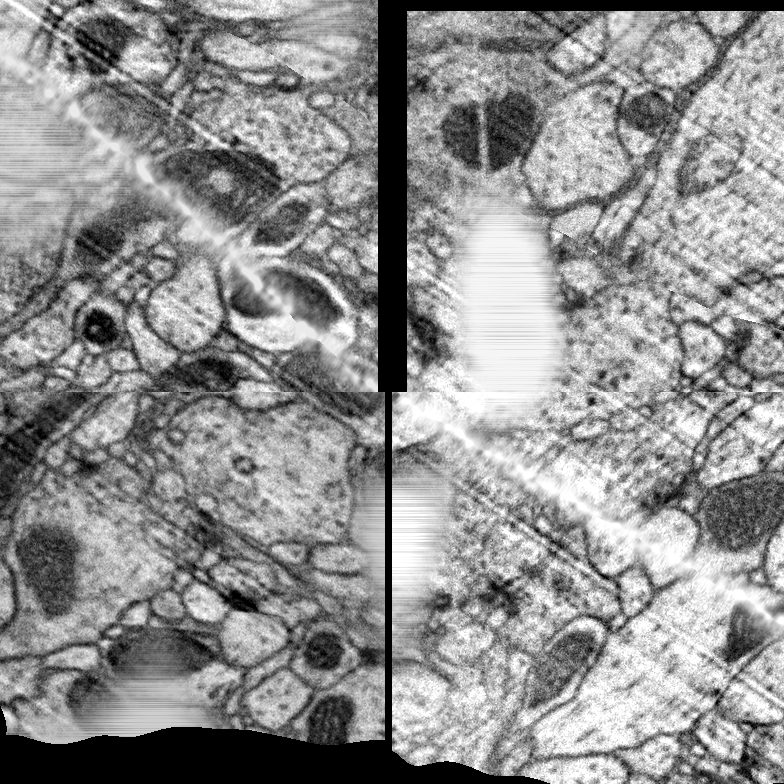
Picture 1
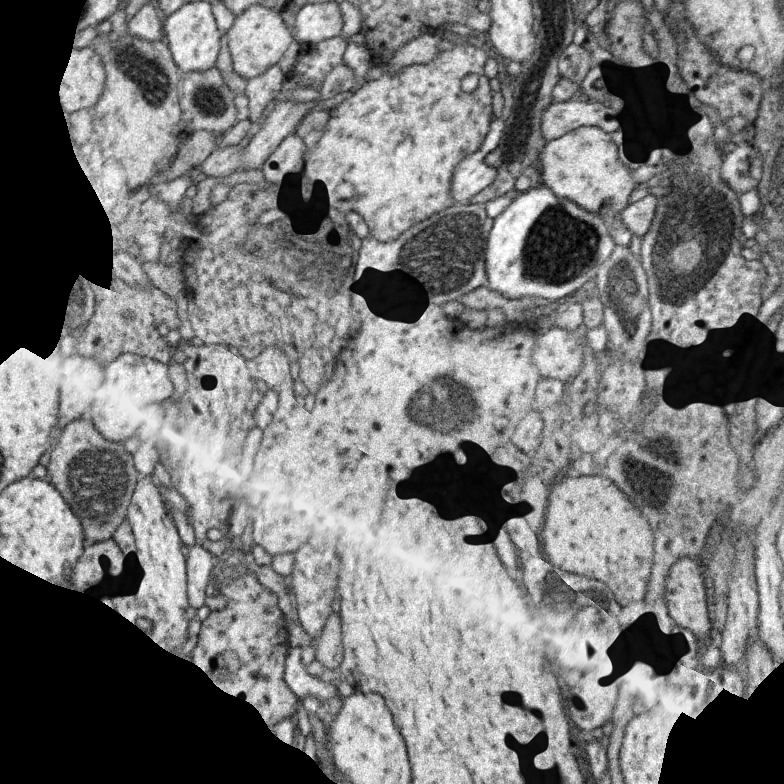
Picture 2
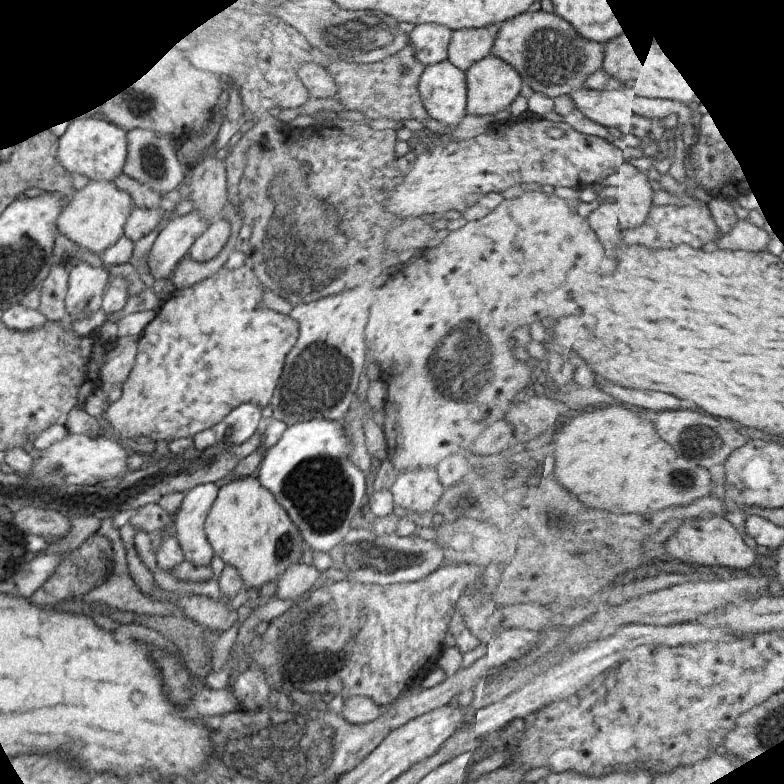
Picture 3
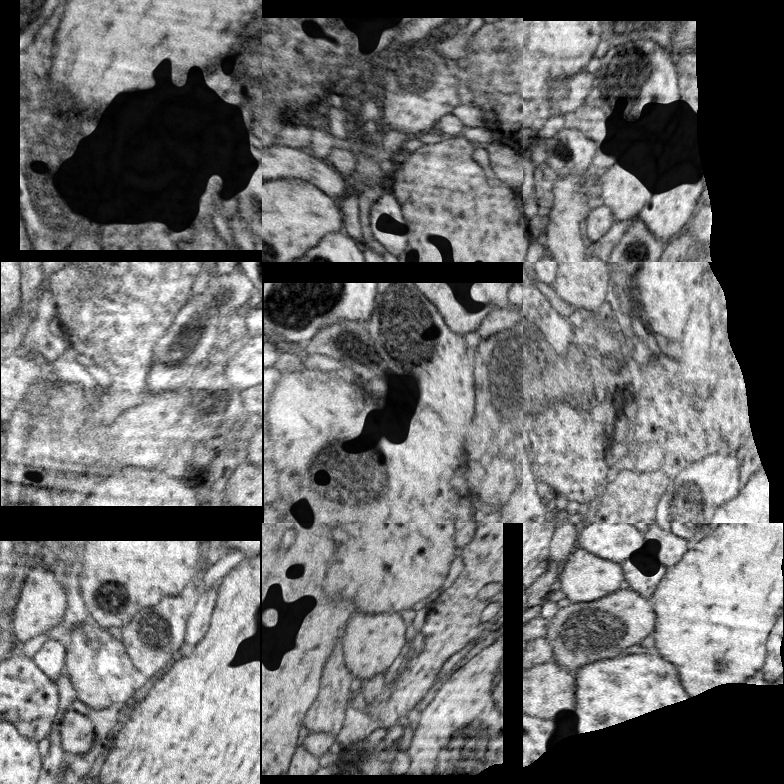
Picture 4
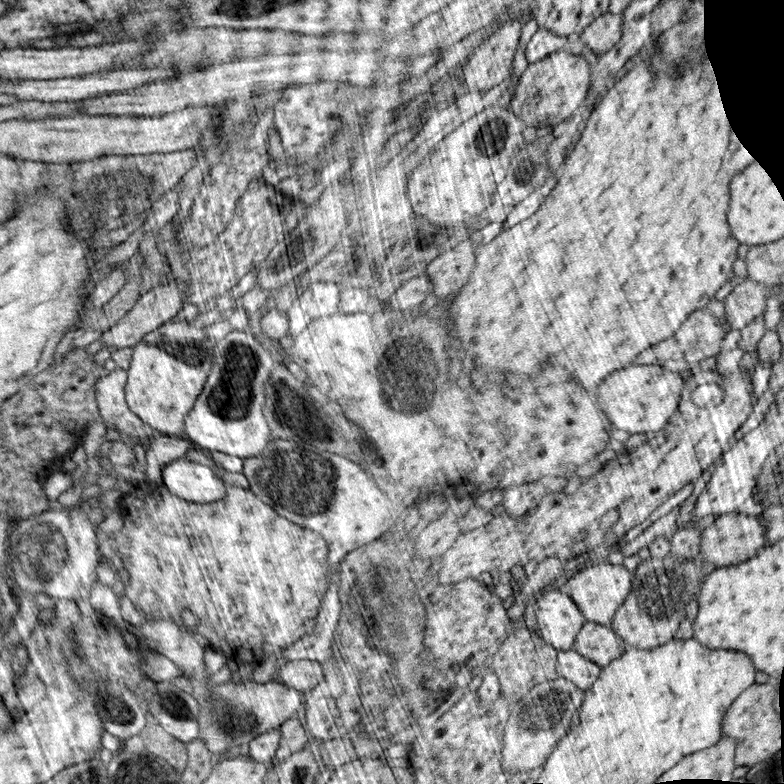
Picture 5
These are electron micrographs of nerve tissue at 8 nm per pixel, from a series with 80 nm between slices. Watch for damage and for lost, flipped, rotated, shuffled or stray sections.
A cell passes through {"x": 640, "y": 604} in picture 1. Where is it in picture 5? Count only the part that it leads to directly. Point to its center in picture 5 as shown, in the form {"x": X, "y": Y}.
{"x": 581, "y": 672}

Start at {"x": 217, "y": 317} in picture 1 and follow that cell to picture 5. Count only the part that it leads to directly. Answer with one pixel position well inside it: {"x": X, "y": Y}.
{"x": 167, "y": 368}

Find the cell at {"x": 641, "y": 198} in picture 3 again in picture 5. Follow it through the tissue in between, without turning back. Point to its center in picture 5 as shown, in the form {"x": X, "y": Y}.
{"x": 640, "y": 398}

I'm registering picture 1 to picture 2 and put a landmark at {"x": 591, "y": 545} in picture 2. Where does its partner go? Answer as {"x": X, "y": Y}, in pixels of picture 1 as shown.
{"x": 586, "y": 146}

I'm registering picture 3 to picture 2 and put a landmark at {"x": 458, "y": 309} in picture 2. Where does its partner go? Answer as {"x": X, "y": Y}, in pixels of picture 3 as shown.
{"x": 368, "y": 384}

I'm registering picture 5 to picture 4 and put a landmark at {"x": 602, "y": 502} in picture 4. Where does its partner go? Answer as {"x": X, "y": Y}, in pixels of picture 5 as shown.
{"x": 513, "y": 635}

